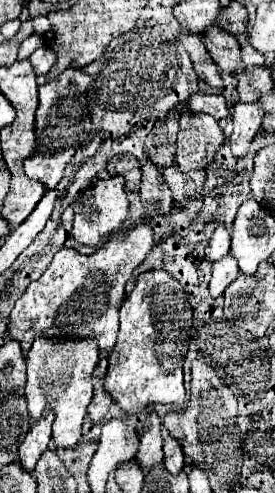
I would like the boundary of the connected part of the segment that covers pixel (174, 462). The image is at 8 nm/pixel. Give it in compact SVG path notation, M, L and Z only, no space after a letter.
M168 436L164 440L164 466L170 474L178 474L184 468L184 454L182 454L182 446L176 438Z

